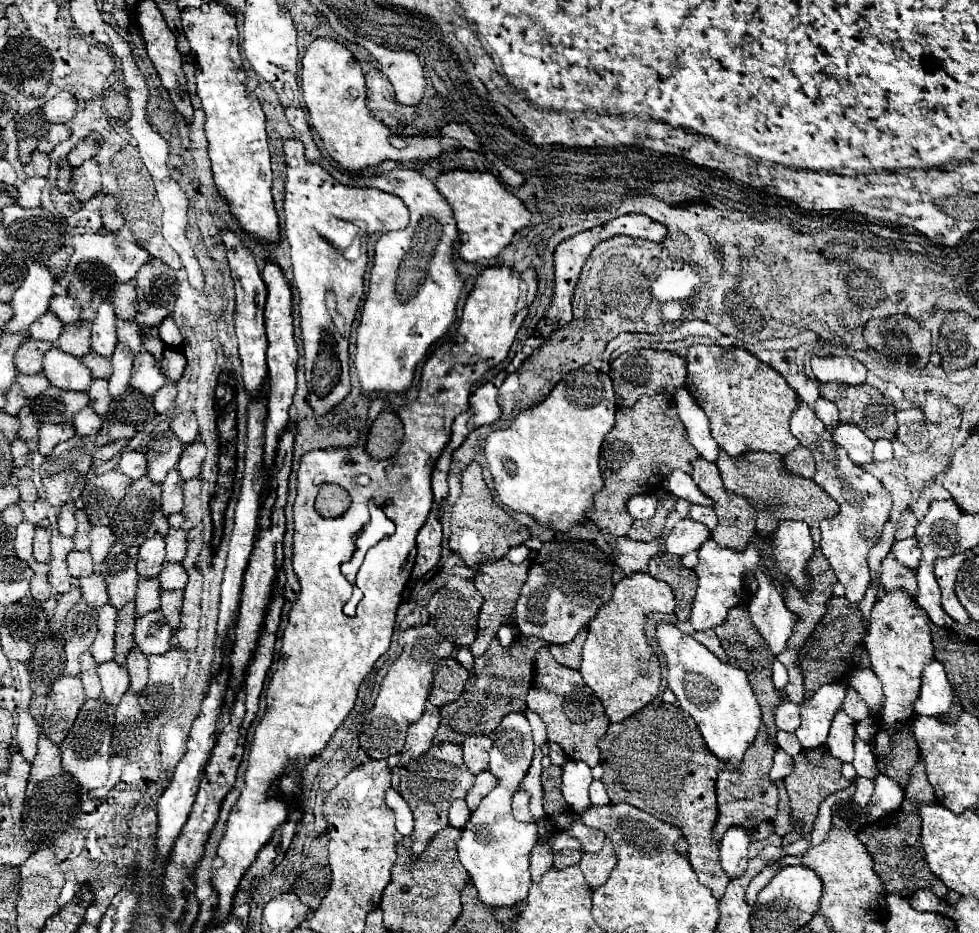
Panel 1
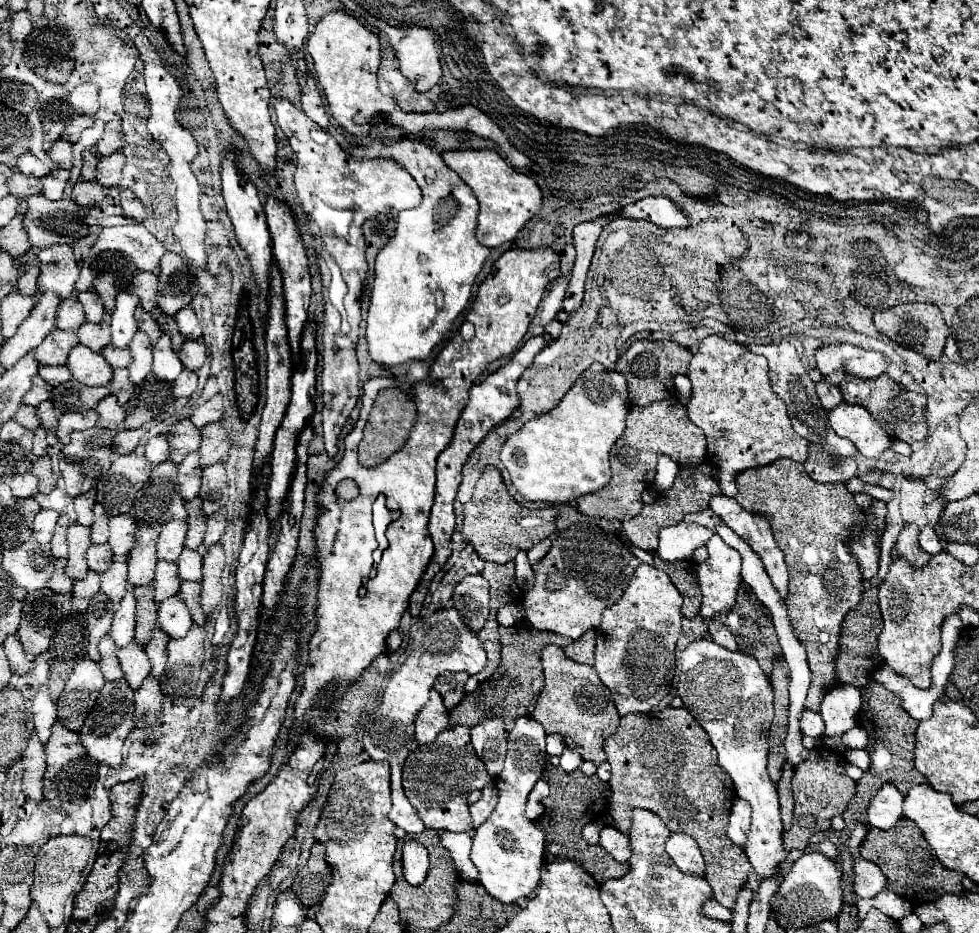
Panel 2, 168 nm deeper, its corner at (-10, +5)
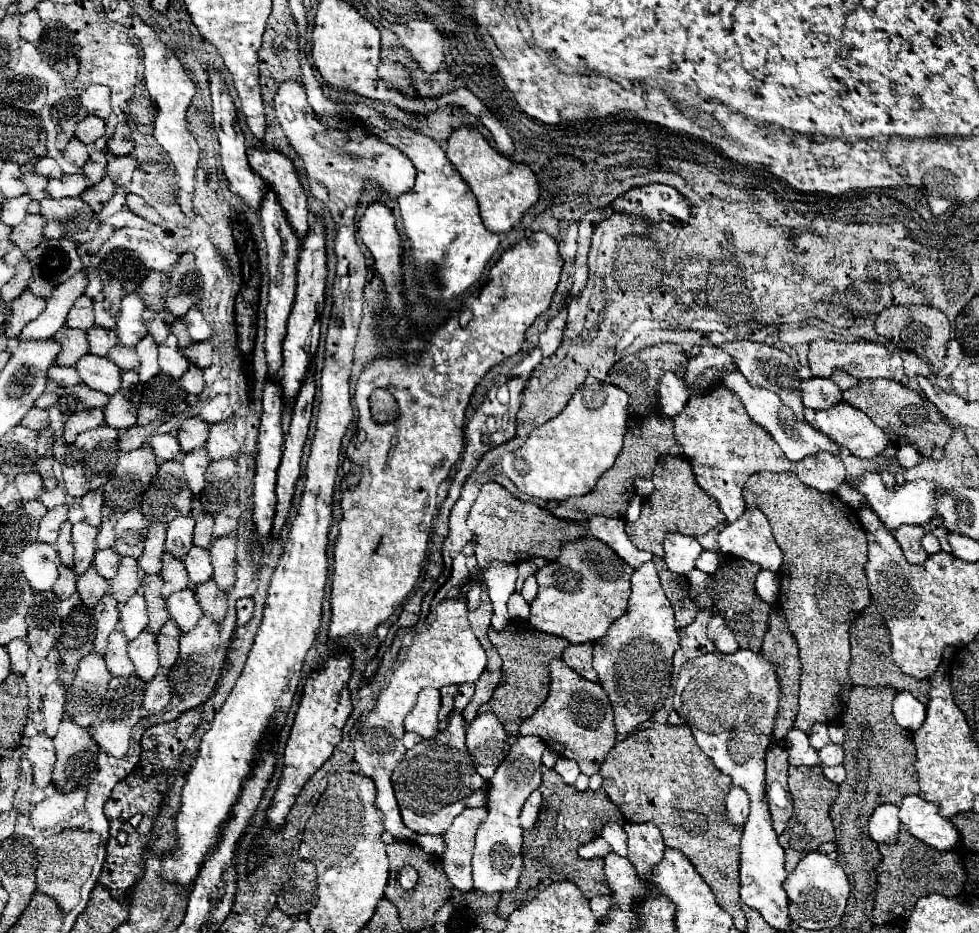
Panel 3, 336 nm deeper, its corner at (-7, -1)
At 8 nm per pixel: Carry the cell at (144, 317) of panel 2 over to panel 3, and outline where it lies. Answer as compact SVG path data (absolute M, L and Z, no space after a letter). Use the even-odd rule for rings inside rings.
M159 318L149 320L149 322L147 322L147 330L149 330L149 334L155 338L157 344L163 344L165 338L167 338L167 334L169 334L169 326L167 326L163 320L159 320Z

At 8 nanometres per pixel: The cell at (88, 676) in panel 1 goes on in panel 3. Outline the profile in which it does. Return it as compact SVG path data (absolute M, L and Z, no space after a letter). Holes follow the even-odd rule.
M115 630L109 636L109 644L107 644L107 652L105 652L105 664L113 676L131 676L133 664L127 656L127 638L123 636L123 632Z

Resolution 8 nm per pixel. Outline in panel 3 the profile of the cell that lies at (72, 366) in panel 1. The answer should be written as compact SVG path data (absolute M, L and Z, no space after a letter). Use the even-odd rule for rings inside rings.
M85 354L83 358L79 358L75 368L77 368L83 384L91 386L93 390L105 392L109 396L119 392L121 370L113 362L109 362L107 358Z

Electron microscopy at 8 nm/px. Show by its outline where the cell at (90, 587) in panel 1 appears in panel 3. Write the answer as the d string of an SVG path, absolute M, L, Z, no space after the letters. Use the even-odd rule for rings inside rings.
M121 558L117 576L109 580L109 592L119 602L125 604L129 596L133 596L141 586L141 570L135 558Z

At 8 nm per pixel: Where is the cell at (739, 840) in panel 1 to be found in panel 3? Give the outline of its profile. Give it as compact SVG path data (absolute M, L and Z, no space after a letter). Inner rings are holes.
M731 786L725 806L727 806L727 818L731 826L743 826L749 816L749 796L745 794L745 790Z

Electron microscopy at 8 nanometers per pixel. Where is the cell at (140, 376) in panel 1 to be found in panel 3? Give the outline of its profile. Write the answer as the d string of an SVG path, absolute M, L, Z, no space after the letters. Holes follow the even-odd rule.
M169 334L165 344L159 346L159 366L161 366L161 372L171 378L181 378L189 368L189 360L177 348L175 334Z

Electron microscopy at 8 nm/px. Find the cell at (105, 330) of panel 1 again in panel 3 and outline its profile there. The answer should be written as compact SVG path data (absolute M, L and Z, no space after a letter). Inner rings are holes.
M127 294L121 300L121 312L117 316L117 326L115 326L119 344L135 346L147 334L147 328L143 326L143 320L141 320L143 310L145 310L145 304L137 294Z

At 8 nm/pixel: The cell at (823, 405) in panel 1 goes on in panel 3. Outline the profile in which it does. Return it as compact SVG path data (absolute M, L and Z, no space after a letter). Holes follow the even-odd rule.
M829 378L803 380L801 392L803 392L803 404L813 410L825 410L841 402L841 390Z

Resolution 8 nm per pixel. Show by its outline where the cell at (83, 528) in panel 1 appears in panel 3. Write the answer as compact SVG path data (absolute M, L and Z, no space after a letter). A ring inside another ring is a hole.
M107 516L107 522L101 522L101 526L99 526L99 536L97 536L97 540L95 540L97 548L111 548L111 546L115 544L115 532L113 532L115 522L117 522L115 516Z

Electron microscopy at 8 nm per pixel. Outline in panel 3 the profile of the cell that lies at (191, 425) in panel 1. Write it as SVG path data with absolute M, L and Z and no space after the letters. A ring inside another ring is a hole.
M215 396L213 400L209 400L203 410L201 410L201 418L207 422L207 424L217 424L217 422L223 422L227 418L231 418L233 410L229 406L229 398L227 396Z

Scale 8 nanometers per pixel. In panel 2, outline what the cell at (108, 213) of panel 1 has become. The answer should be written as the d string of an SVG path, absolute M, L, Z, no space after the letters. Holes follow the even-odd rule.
M122 190L122 192L120 192L120 198L122 198L122 208L124 208L124 214L126 214L126 216L130 216L130 218L134 218L134 220L138 220L138 222L146 220L148 214L146 214L142 202L134 196L132 190Z

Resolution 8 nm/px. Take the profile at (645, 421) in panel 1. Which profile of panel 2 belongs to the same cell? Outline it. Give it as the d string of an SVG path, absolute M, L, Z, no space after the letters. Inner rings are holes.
M660 400L652 402L650 406L634 406L628 410L626 418L626 432L624 436L614 444L610 454L612 464L612 478L608 486L594 494L578 496L576 510L592 516L592 518L604 518L604 520L626 520L634 518L642 510L642 492L652 488L652 480L656 474L656 460L658 456L670 456L678 464L700 464L706 454L706 436L702 436L702 430L698 430L690 420L686 420L686 408L674 400Z

